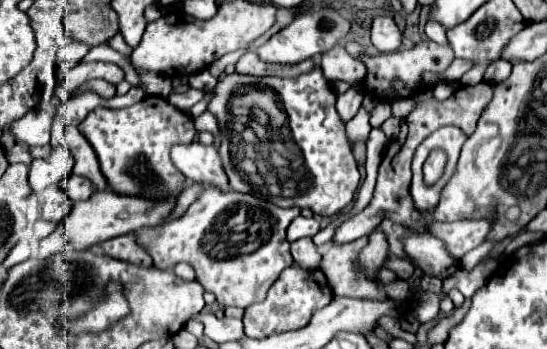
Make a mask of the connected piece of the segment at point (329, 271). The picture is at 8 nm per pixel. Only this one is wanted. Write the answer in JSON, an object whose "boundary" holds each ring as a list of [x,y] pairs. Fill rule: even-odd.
{"boundary":[[[361,238],[347,244],[331,244],[323,250],[319,268],[327,276],[335,296],[385,300],[385,294],[375,292],[375,286],[357,270],[357,266],[353,266],[353,258],[357,258],[365,242],[367,238]]]}

